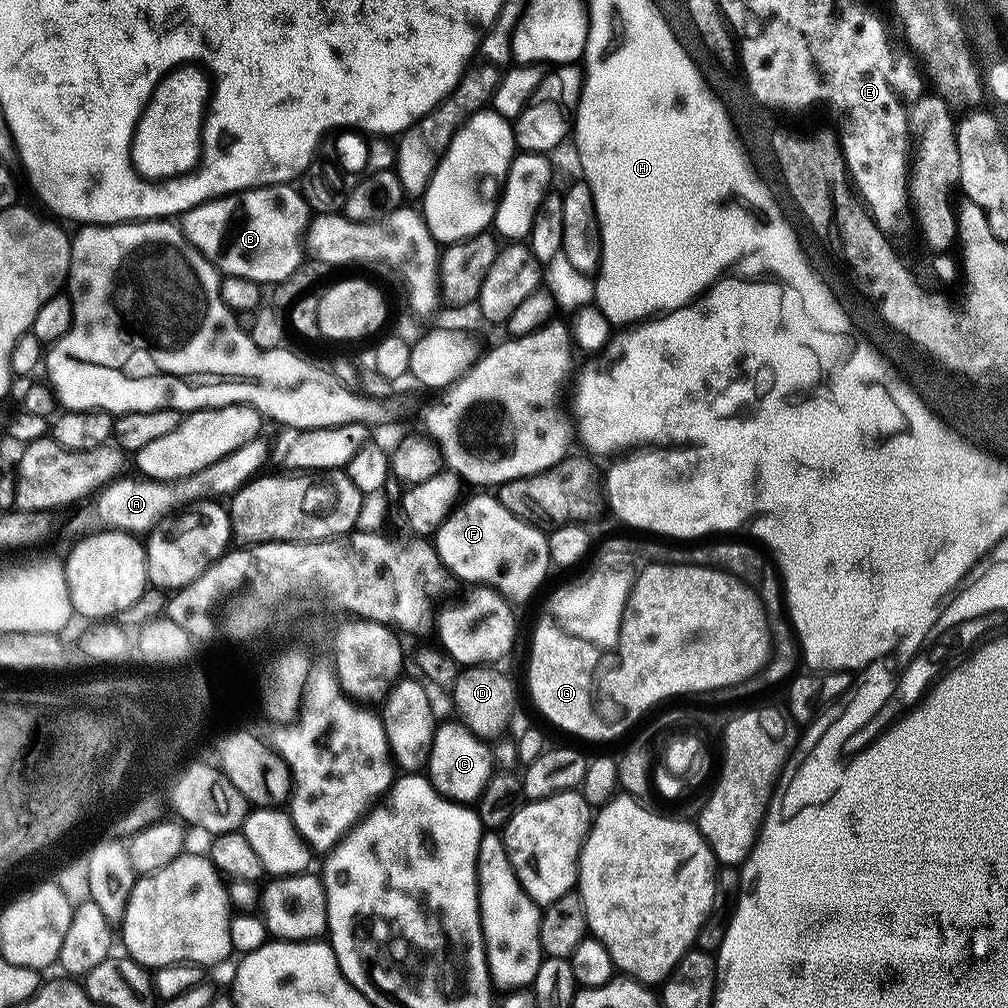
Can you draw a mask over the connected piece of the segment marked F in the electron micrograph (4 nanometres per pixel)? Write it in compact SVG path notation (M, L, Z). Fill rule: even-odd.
M495 495L472 496L466 500L441 521L439 528L436 529L435 555L440 557L447 571L455 579L457 576L458 579L472 584L471 586L493 588L509 602L530 599L543 586L544 579L548 576L548 567L552 568L554 564L548 549L548 536L537 525L529 524L528 521L510 514L510 510L506 510L506 506L502 506L502 502Z

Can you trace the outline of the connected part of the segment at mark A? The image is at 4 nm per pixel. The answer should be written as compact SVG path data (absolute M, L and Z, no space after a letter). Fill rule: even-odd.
M257 438L246 442L246 446L238 446L238 450L226 454L226 458L206 466L206 470L198 470L192 476L187 476L185 480L161 482L147 478L135 478L136 480L117 478L95 497L95 500L97 499L96 510L100 514L101 522L104 523L101 525L118 532L147 534L161 520L197 502L224 498L236 492L263 469L260 467L267 460L268 444L264 438Z

